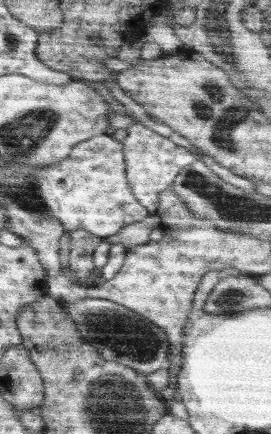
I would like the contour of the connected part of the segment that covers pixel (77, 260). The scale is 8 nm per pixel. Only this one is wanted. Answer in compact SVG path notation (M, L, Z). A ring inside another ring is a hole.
M84 229L68 231L70 236L70 254L68 272L74 283L85 283L96 273L93 263L93 254L102 238L92 235Z

